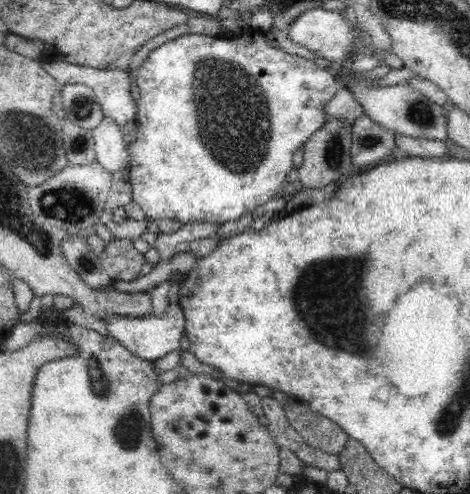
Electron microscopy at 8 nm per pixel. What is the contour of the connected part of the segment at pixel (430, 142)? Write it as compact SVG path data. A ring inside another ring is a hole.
M396 135L394 140L395 150L391 158L422 156L424 158L446 158L449 156L448 148L444 141L433 139L411 139L408 136Z

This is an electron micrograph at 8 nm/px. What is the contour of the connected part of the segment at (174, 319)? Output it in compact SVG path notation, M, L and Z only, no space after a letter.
M177 303L167 308L161 318L148 314L140 318L135 316L106 316L107 334L123 344L134 356L144 360L156 361L169 352L180 348L180 338L185 331L185 316L182 307Z

